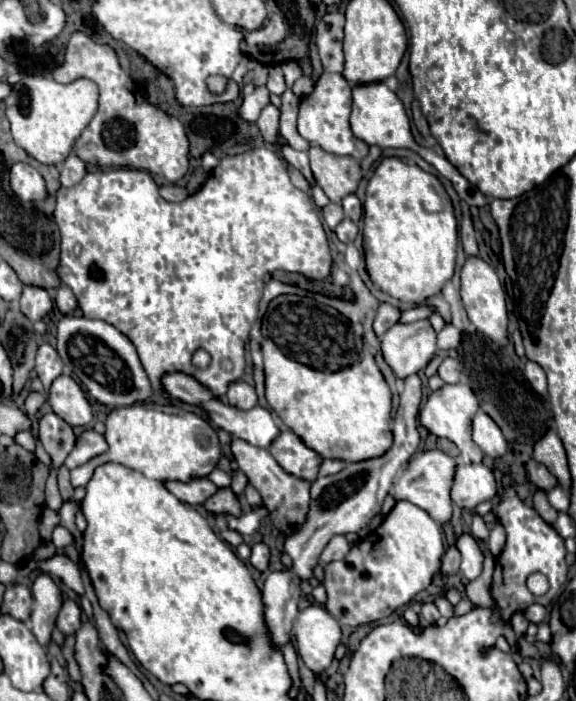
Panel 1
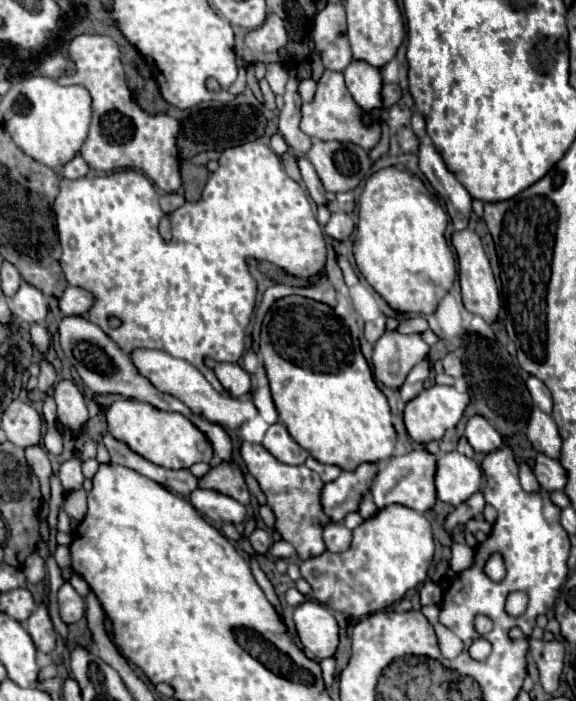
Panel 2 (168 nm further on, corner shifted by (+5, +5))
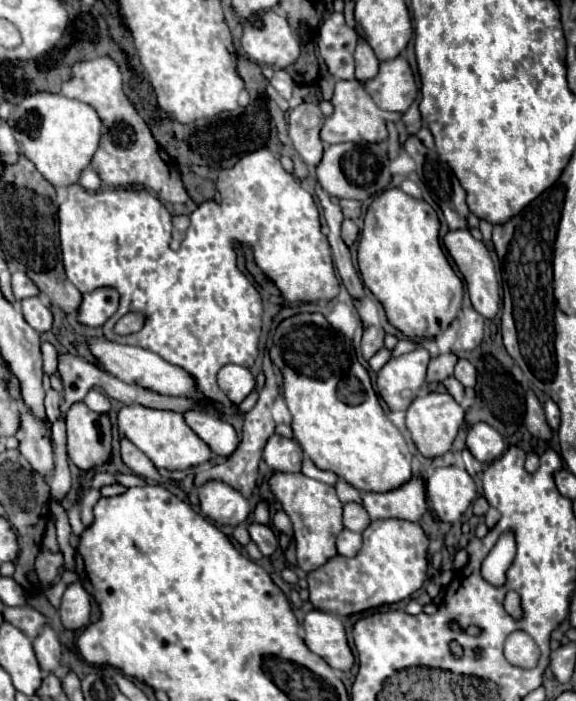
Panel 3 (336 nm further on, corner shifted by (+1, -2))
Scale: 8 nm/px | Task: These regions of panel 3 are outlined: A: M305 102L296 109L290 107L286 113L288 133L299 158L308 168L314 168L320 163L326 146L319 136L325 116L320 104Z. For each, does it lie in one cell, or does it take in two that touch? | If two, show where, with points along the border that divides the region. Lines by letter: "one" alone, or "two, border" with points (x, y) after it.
A: one

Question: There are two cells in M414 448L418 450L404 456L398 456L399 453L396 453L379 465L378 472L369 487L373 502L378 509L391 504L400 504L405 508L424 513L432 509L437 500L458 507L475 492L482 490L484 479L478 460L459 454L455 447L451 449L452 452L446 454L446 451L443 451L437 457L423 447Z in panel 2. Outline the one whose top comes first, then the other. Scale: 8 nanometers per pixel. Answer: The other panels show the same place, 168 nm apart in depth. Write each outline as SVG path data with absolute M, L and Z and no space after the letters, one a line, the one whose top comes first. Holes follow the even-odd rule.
M423 447L414 448L418 450L404 454L404 456L398 456L399 453L396 453L388 461L379 465L378 472L369 487L373 502L378 509L386 508L391 504L400 504L405 508L412 508L416 512L424 513L435 506L437 494L434 478L437 457Z
M455 447L451 451L437 456L434 485L437 500L458 507L482 490L484 479L478 460L459 454Z

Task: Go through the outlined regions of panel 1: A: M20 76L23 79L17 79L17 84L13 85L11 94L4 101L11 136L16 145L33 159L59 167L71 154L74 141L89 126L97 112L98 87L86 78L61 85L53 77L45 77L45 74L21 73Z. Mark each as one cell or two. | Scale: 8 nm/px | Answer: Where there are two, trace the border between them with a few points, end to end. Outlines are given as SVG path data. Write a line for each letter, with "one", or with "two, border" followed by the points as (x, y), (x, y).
A: one

